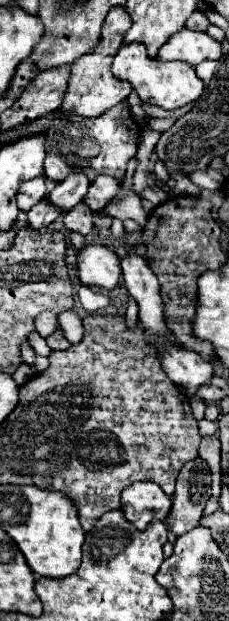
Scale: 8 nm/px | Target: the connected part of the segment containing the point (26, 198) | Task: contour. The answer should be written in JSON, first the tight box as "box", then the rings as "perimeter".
{"box":[18,176,46,210],"perimeter":[[[36,176],[34,180],[28,180],[20,186],[18,190],[18,208],[20,210],[30,210],[34,204],[38,204],[40,200],[46,198],[46,186],[44,186],[44,176]]]}

